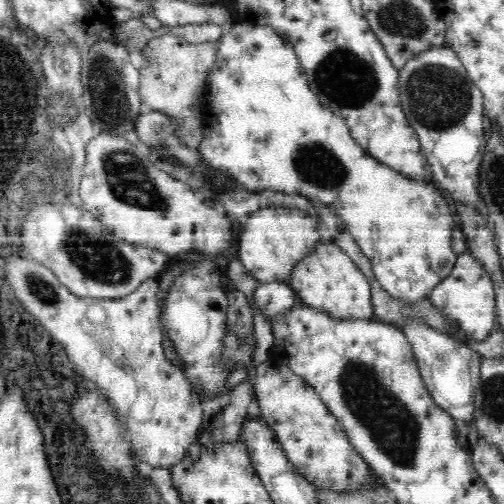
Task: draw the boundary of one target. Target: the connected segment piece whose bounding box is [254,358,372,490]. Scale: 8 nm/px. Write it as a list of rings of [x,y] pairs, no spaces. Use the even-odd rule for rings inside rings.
[[[268,358],[254,369],[254,384],[258,388],[255,394],[258,396],[257,403],[260,407],[262,422],[273,433],[275,444],[279,446],[282,456],[293,467],[294,474],[304,476],[304,479],[312,483],[314,487],[323,486],[339,490],[356,488],[358,484],[364,484],[367,479],[371,480],[369,474],[372,474],[372,471],[349,444],[340,421],[328,410],[320,395],[301,376],[292,372],[290,367],[282,362]]]

